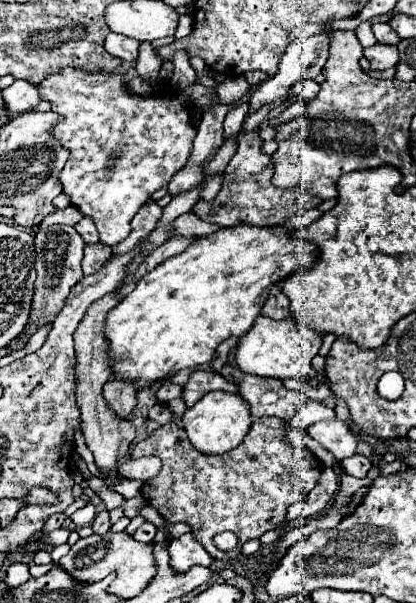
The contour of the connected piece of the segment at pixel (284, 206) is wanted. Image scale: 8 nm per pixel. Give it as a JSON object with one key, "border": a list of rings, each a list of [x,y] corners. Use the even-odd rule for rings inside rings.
{"border":[[[258,130],[252,132],[240,132],[238,134],[238,150],[228,162],[224,170],[224,182],[222,190],[216,194],[212,202],[198,200],[194,204],[194,214],[198,214],[202,220],[218,224],[222,228],[236,226],[240,222],[246,224],[256,224],[256,226],[278,226],[286,218],[296,216],[296,208],[316,208],[318,198],[294,198],[288,190],[280,190],[272,184],[274,168],[272,168],[272,158],[262,152],[262,140],[258,136]],[[294,198],[294,202],[292,202]]]}

